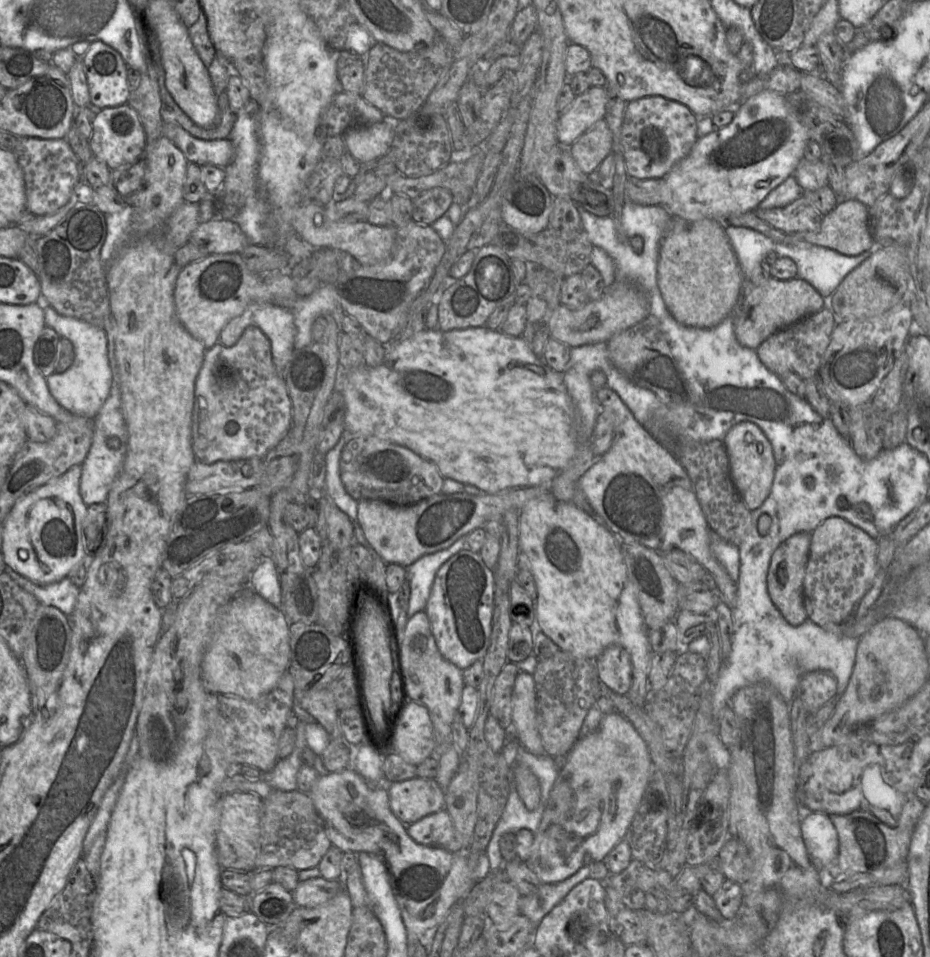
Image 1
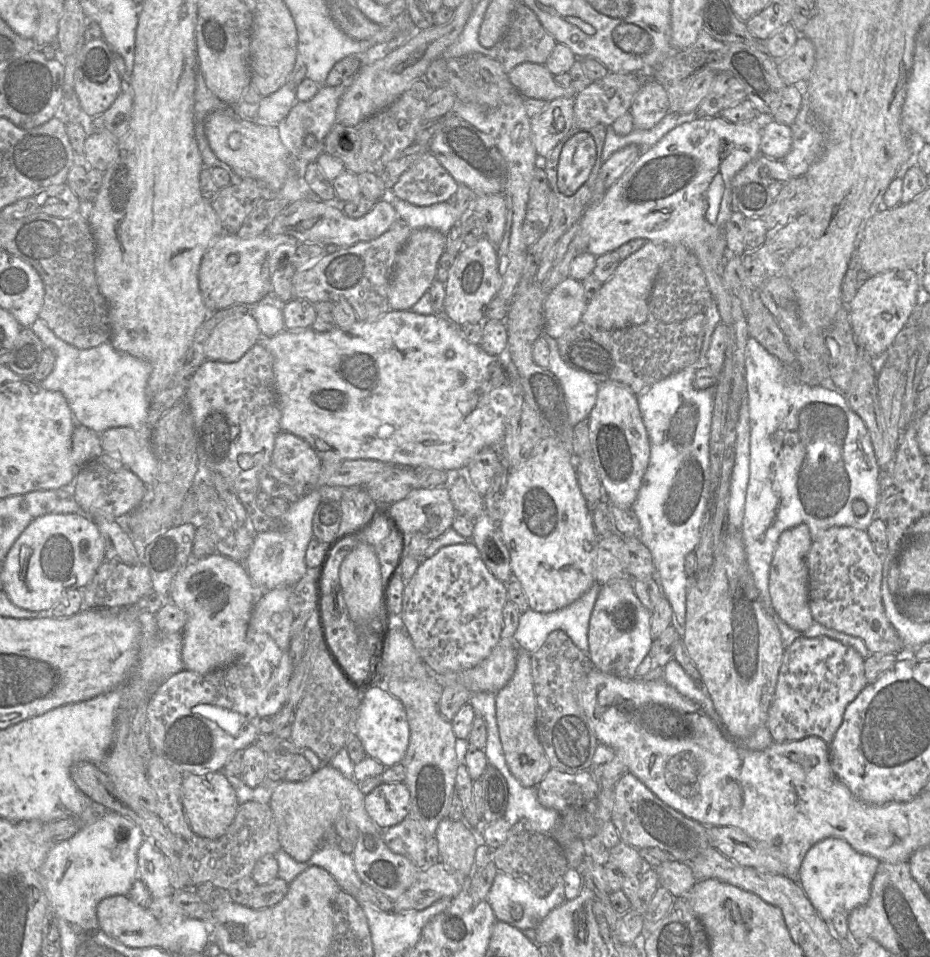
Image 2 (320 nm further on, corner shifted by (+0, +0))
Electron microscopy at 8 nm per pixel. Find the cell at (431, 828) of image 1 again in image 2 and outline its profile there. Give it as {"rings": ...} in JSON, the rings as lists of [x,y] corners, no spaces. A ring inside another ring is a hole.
{"rings":[[[411,817],[382,828],[382,836],[390,850],[411,860],[418,869],[427,869],[440,861],[436,836],[426,834]]]}

